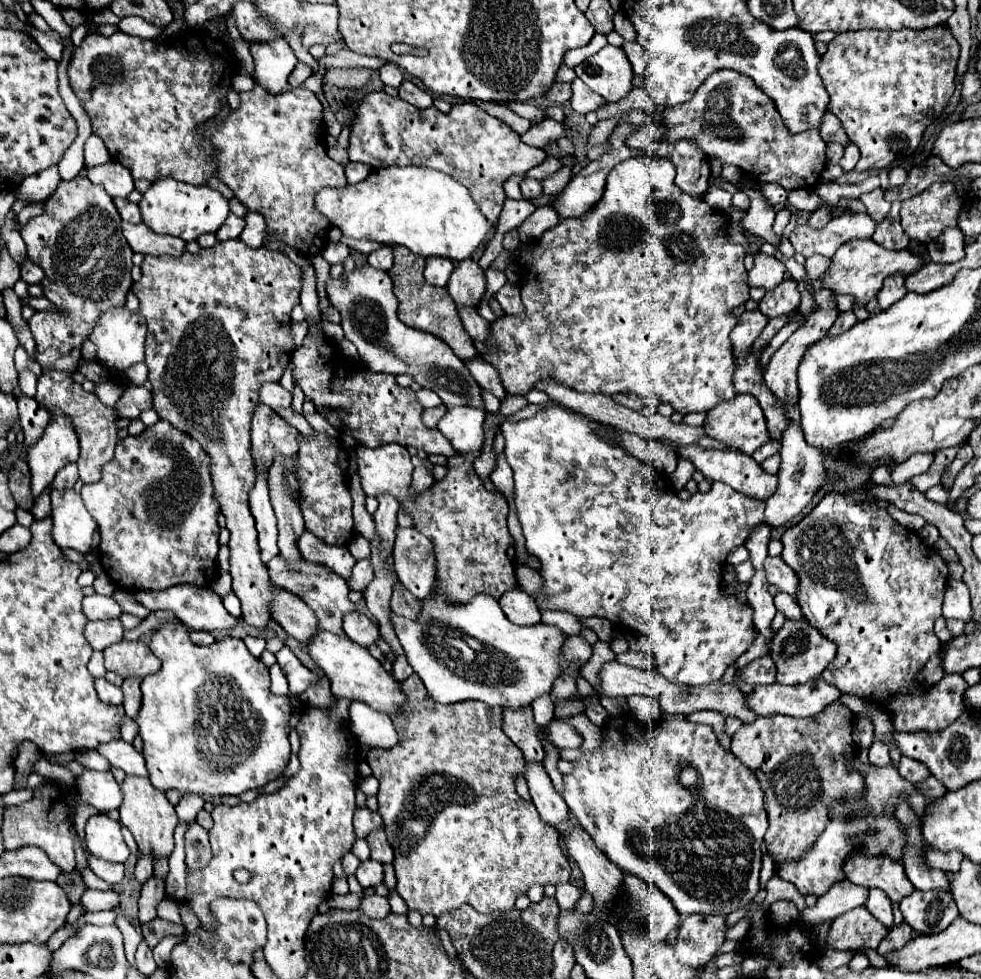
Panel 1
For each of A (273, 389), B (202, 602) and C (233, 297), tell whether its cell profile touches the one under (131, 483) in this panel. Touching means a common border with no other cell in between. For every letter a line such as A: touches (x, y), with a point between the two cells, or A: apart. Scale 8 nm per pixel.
A: apart
B: touches (173, 586)
C: touches (204, 450)

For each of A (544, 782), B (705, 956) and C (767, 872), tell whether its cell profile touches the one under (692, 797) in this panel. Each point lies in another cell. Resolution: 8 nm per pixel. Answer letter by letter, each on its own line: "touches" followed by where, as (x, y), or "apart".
A: touches (566, 803)
B: touches (704, 914)
C: touches (760, 871)

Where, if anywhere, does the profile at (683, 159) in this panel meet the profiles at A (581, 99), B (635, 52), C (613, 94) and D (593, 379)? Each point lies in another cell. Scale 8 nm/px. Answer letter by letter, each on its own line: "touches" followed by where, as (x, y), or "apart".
A: apart
B: apart
C: apart
D: touches (684, 191)

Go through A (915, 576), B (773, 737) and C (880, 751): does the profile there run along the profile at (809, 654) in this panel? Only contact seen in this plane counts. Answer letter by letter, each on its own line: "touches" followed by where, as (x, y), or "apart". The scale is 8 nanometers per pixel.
A: touches (826, 638)
B: apart
C: apart

